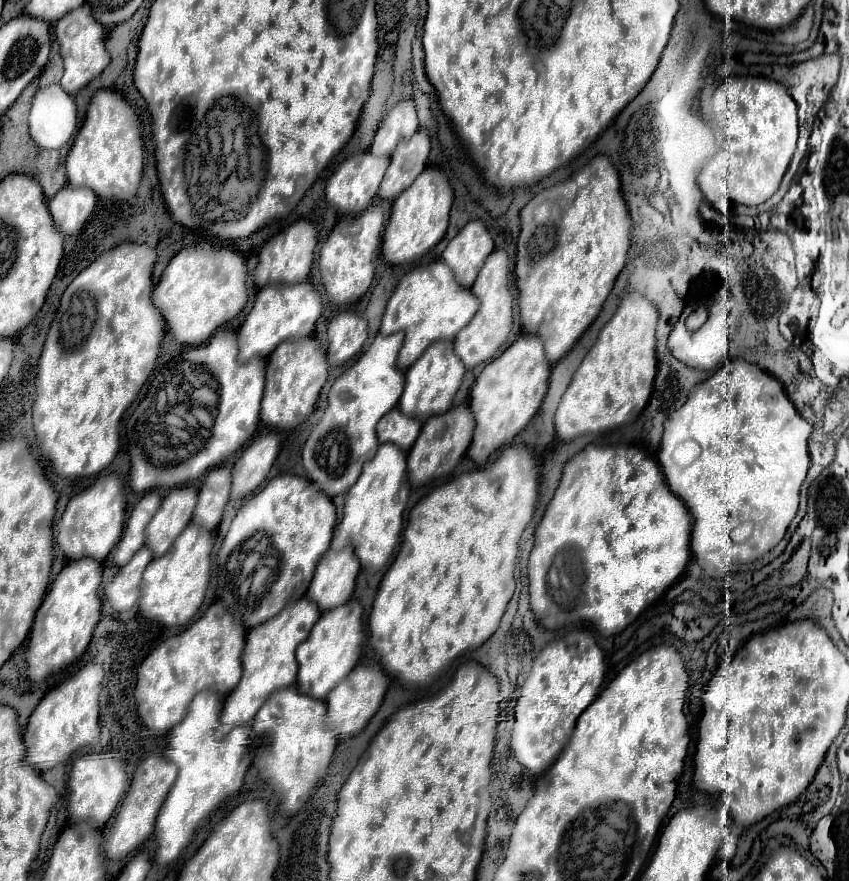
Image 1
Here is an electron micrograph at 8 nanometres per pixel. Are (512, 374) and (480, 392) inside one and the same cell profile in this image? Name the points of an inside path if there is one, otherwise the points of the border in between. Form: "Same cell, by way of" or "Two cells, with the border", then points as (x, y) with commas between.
Same cell, by way of (499, 388)

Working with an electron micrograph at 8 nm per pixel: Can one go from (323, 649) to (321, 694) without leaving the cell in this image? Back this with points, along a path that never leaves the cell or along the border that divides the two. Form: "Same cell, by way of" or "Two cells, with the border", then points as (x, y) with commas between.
Same cell, by way of (329, 675)

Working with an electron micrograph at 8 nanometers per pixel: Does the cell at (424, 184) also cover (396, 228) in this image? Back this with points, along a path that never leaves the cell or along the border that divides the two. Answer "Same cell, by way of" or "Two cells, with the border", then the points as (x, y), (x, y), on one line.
Same cell, by way of (414, 194), (398, 228)

